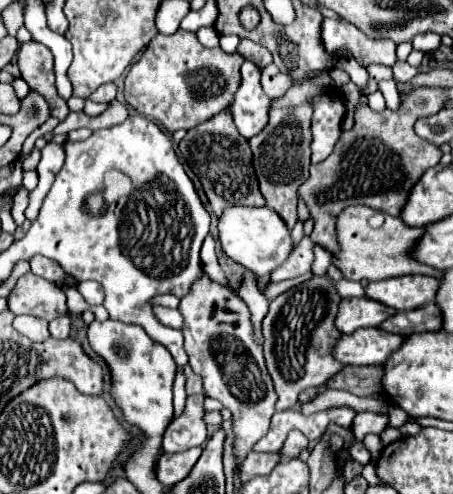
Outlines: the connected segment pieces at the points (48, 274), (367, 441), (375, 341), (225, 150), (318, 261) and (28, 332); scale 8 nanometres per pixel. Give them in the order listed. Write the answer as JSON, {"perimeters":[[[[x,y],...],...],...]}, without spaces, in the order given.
{"perimeters":[[[[42,255],[32,257],[32,259],[30,259],[30,267],[32,267],[32,273],[36,273],[38,277],[44,277],[44,279],[48,279],[48,281],[60,283],[60,281],[66,277],[66,273],[62,271],[62,267],[60,267],[58,263],[54,263],[52,259],[42,257]]],[[[366,435],[366,437],[364,437],[364,445],[366,445],[366,449],[368,449],[370,455],[372,455],[372,461],[370,461],[370,463],[376,465],[378,455],[380,455],[380,451],[382,451],[382,439],[380,439],[380,435]]],[[[376,327],[368,329],[356,329],[350,335],[340,335],[336,345],[332,347],[332,355],[342,365],[382,365],[392,351],[396,351],[402,343],[402,335],[394,335]]],[[[230,107],[216,113],[202,125],[190,129],[186,137],[178,143],[178,149],[186,159],[186,163],[190,165],[190,169],[198,175],[204,193],[210,201],[210,207],[216,215],[220,215],[222,209],[232,205],[264,207],[264,197],[260,195],[258,179],[252,167],[252,149],[248,147],[248,141],[236,131]]],[[[314,245],[314,263],[312,263],[312,275],[314,277],[320,277],[320,275],[324,275],[326,271],[328,271],[328,267],[330,267],[330,261],[332,259],[332,253],[330,251],[324,251],[320,245]]],[[[18,315],[18,317],[14,317],[14,327],[18,333],[26,335],[32,341],[46,341],[50,337],[48,323],[44,319],[38,319],[38,317]]]]}

